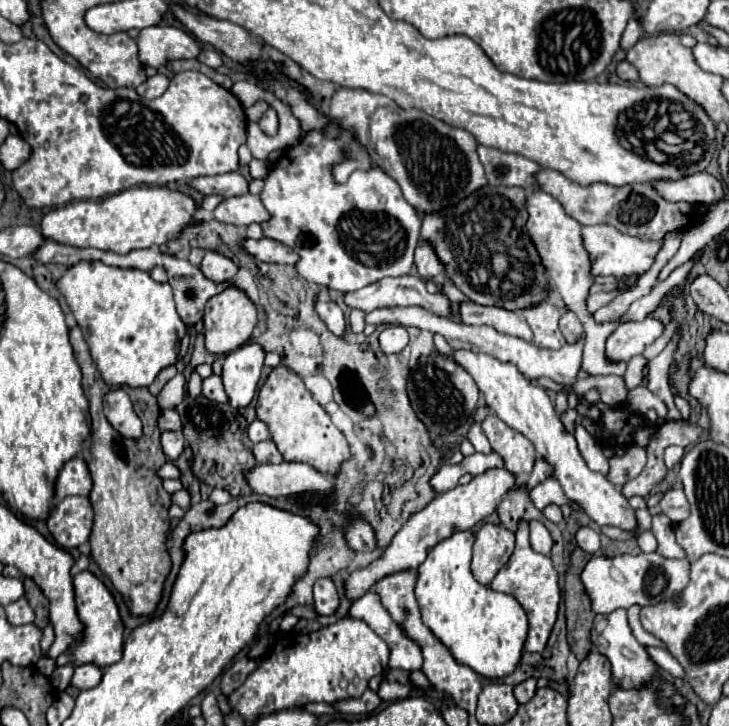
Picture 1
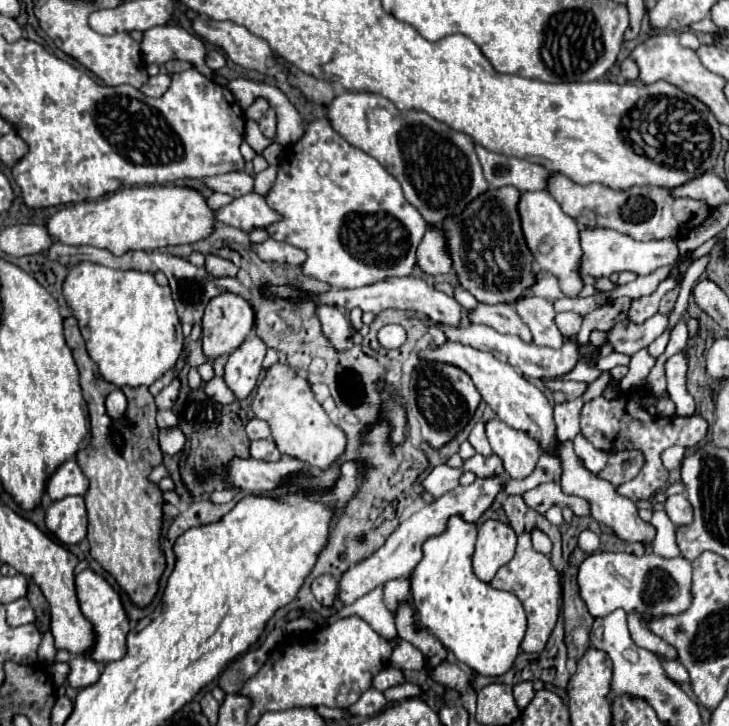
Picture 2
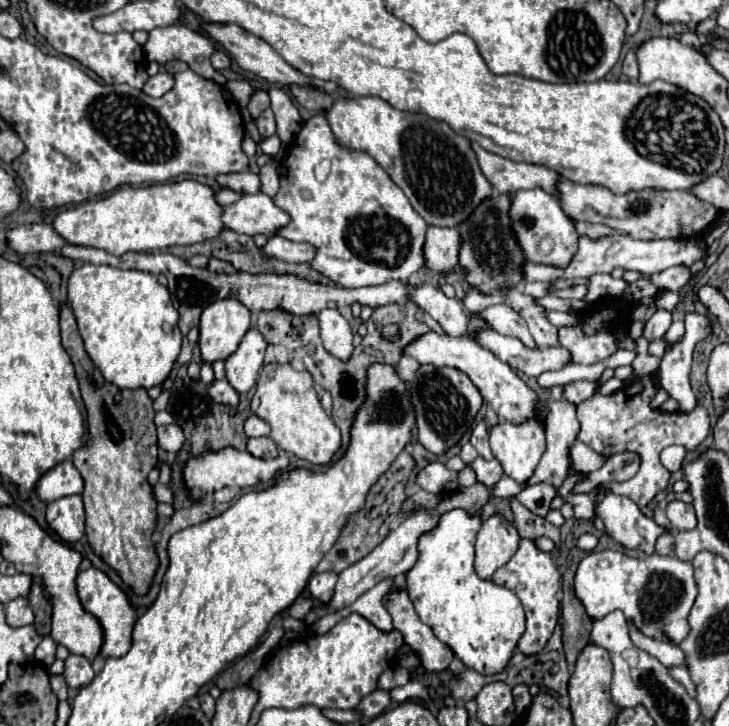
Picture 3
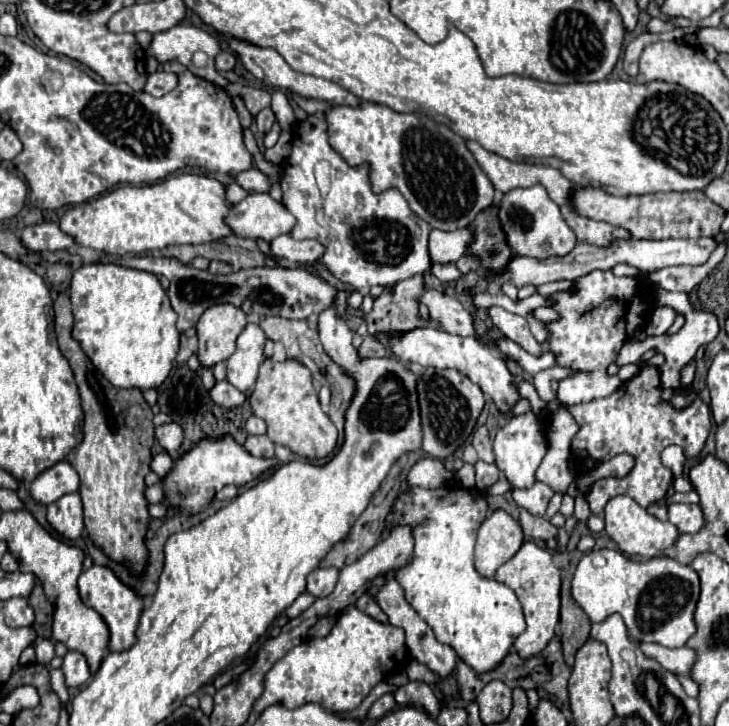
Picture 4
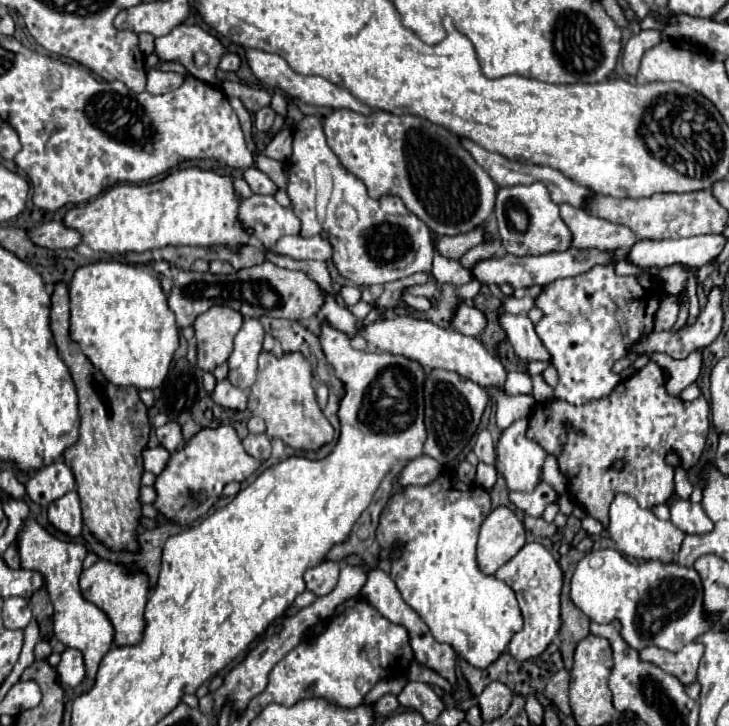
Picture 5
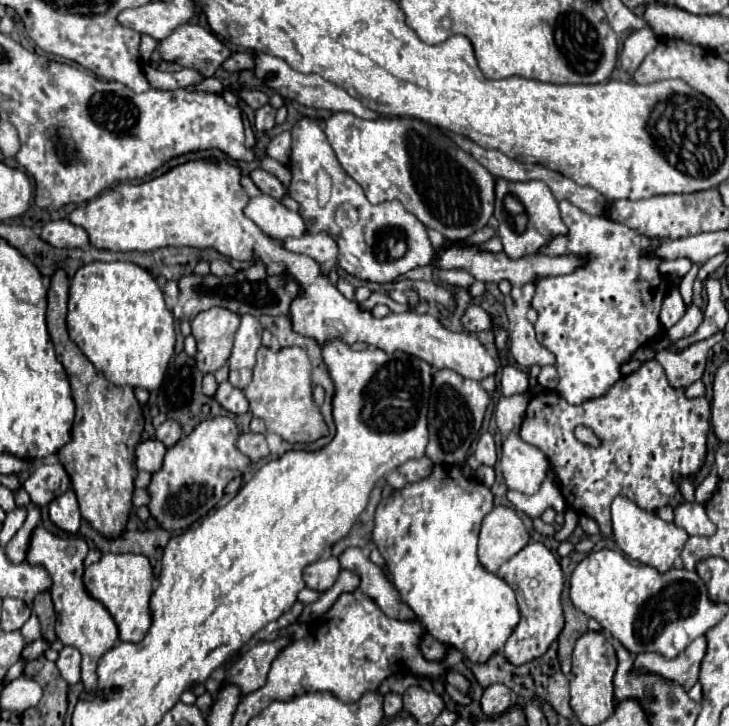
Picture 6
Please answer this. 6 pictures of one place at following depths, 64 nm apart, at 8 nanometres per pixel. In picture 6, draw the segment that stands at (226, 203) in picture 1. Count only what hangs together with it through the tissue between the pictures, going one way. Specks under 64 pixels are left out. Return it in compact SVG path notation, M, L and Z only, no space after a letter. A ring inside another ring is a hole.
M256 196L244 208L244 214L260 226L268 236L276 240L284 240L288 236L304 236L306 226L298 212L288 210L282 202L274 200L272 196Z

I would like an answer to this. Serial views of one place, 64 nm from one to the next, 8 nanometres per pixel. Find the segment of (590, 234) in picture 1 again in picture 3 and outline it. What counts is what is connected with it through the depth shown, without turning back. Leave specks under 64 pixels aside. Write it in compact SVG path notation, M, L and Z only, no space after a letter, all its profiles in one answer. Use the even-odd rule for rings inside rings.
M614 234L602 240L590 240L586 236L580 238L578 242L578 252L574 254L572 262L566 268L556 268L556 266L540 266L536 262L526 260L522 266L524 282L552 282L558 278L588 278L596 272L612 272L614 268L624 268L624 270L636 270L642 274L654 274L662 272L670 266L682 264L682 266L692 266L698 260L704 260L708 254L708 246L702 240L634 240L626 234Z

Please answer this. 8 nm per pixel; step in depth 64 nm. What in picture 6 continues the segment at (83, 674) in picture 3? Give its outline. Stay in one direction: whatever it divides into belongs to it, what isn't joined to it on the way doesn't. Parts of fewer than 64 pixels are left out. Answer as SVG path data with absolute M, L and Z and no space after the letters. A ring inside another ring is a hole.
M64 646L60 650L56 666L68 684L76 684L80 680L80 652L76 648Z

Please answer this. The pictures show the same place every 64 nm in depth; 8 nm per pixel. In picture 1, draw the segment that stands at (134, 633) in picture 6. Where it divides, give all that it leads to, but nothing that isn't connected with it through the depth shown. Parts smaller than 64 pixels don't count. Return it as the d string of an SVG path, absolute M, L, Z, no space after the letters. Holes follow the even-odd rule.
M84 570L74 576L74 590L76 590L76 608L78 608L78 618L84 624L82 636L72 644L72 654L74 654L74 664L96 664L98 668L106 668L122 658L124 650L124 624L118 612L118 604L106 584L96 578L92 572Z

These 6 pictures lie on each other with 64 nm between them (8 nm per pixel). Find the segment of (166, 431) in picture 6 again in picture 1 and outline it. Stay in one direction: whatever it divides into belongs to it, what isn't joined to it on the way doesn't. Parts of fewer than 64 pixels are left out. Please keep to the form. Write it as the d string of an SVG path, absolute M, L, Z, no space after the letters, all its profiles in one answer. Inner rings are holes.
M162 432L162 450L170 460L176 460L184 450L184 434L178 432Z

